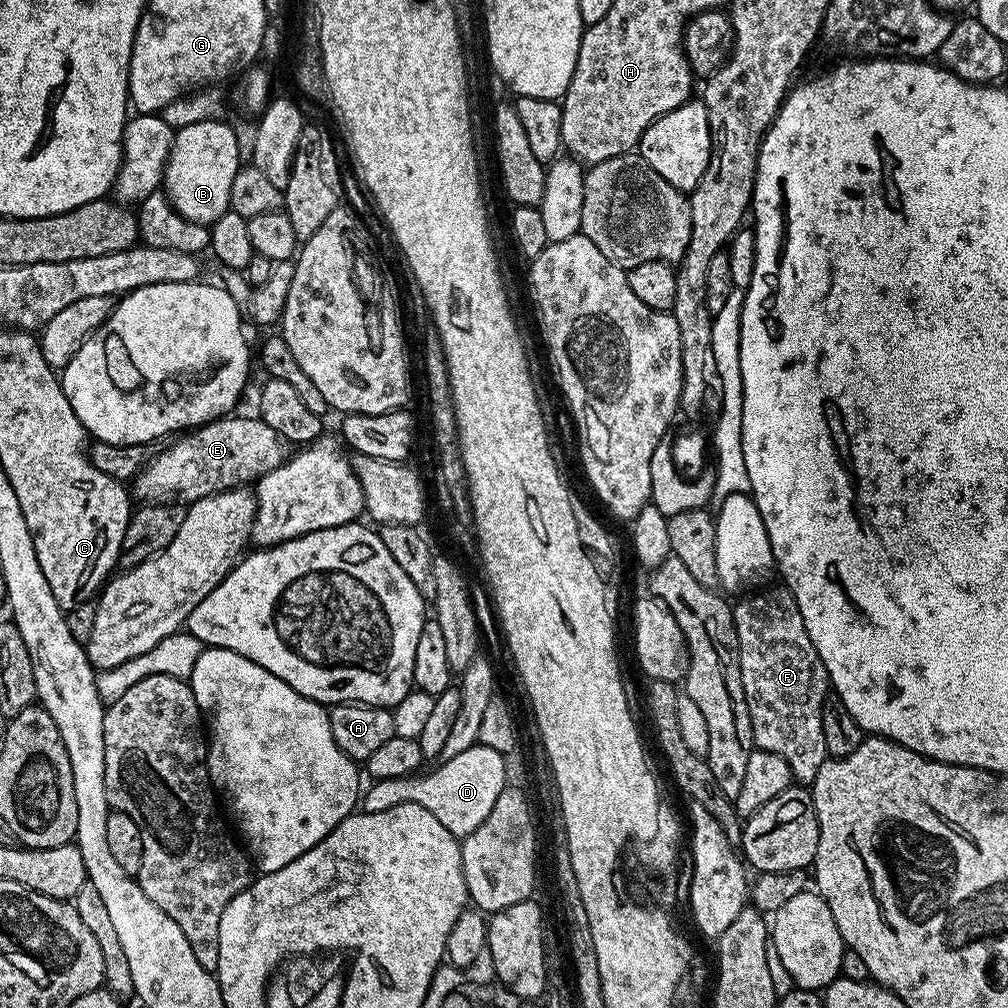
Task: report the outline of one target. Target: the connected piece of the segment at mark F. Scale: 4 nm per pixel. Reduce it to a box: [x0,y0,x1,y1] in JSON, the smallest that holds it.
[732,586,830,786]

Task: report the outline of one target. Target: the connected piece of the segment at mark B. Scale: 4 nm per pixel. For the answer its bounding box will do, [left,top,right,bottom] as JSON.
[162,119,240,225]

